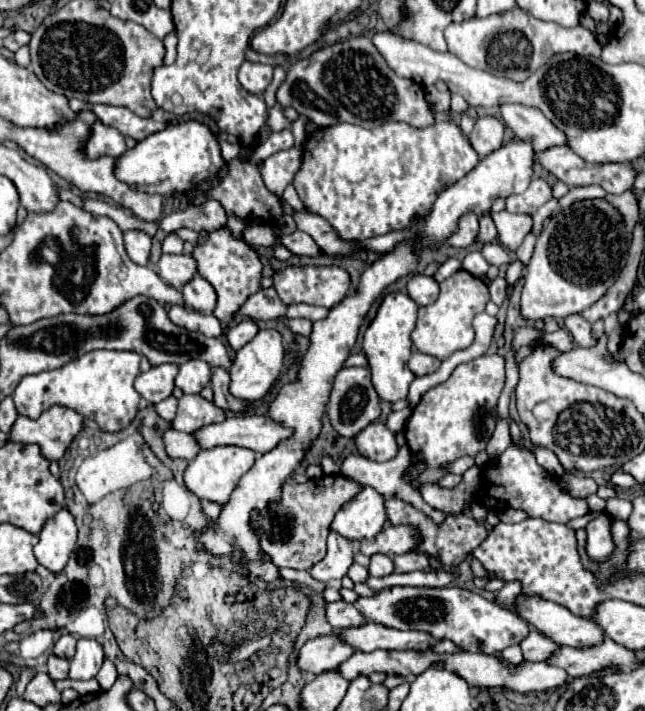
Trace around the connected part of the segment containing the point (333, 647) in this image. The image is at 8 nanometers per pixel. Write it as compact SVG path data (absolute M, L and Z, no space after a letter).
M328 634L308 640L298 656L298 666L312 674L322 674L336 668L340 662L348 660L356 650L350 644L344 644L340 636Z

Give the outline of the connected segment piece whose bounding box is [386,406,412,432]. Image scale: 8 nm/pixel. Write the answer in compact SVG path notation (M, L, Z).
M408 406L408 408L400 410L400 412L392 412L392 414L388 416L386 426L388 426L392 432L400 432L400 430L404 430L404 424L408 422L410 412L412 412L412 406Z

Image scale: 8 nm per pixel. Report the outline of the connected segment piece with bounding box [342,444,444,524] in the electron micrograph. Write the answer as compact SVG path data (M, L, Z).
M404 444L400 448L398 456L388 460L388 462L374 462L374 460L368 460L364 456L348 456L342 462L342 474L346 478L352 478L352 480L360 482L362 486L372 486L384 498L398 496L398 498L410 502L412 506L416 506L418 510L426 512L434 522L440 524L444 520L444 512L424 504L424 500L420 498L418 490L414 490L412 484L402 478L406 468L410 466L410 460L412 460L412 452Z

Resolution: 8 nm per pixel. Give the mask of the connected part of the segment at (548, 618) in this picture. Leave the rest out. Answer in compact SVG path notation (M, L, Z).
M520 594L516 612L558 646L588 648L588 644L600 644L600 640L604 640L604 632L600 632L600 626L594 620L574 616L568 608L538 596Z

